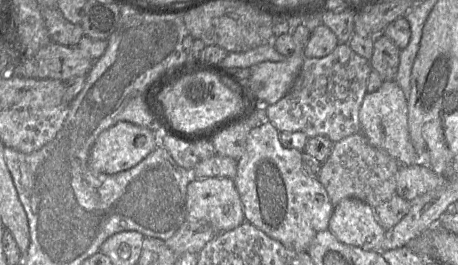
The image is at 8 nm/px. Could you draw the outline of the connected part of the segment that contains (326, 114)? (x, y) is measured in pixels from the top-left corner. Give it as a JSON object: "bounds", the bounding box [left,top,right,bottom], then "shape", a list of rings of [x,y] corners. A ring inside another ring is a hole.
{"bounds":[267,44,373,143],"shape":[[[339,44],[323,58],[306,58],[289,92],[277,103],[267,106],[267,117],[279,131],[303,132],[307,137],[325,136],[334,143],[361,132],[359,111],[367,92],[373,68],[370,61],[356,54],[348,44]]]}

